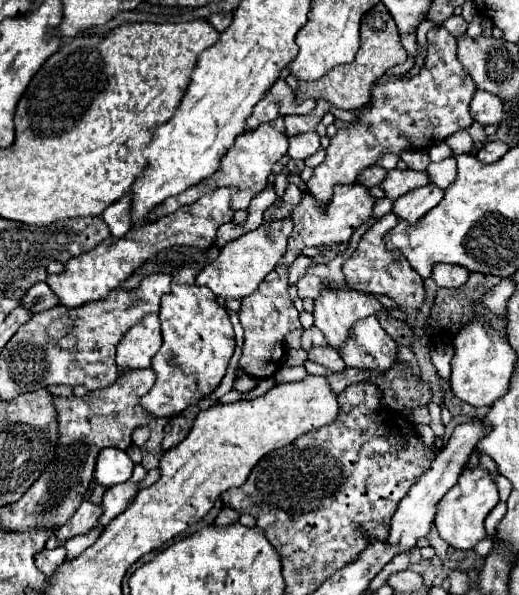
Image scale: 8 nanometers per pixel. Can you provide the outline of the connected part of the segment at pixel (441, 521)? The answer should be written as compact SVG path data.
M482 468L464 470L458 478L458 482L444 494L444 498L438 502L434 524L438 528L440 538L458 550L472 550L484 536L484 520L488 512L498 504L498 488L492 482L492 476Z

